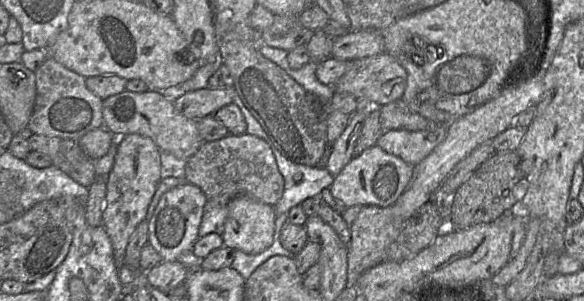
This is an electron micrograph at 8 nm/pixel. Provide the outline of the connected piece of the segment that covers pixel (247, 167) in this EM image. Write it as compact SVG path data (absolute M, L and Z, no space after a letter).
M228 133L215 141L202 141L186 160L186 180L198 186L211 206L227 206L238 195L248 195L268 205L278 203L284 192L284 178L269 145L261 138L244 133Z

